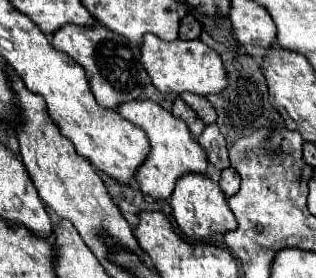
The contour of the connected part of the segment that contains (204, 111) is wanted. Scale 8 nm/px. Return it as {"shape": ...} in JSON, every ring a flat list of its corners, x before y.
{"shape":[[180,94,180,98,192,106,192,110,196,110,196,114,202,118,204,124,212,124,216,122,216,112,212,108,212,104,204,98,204,96,196,96,196,94]]}

